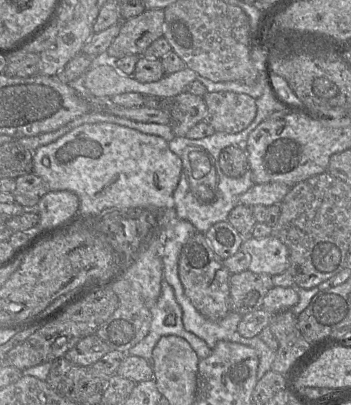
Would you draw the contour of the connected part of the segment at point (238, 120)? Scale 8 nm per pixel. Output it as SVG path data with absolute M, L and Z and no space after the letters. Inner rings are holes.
M232 91L207 92L207 115L203 121L217 132L235 134L246 129L257 114L256 99Z

